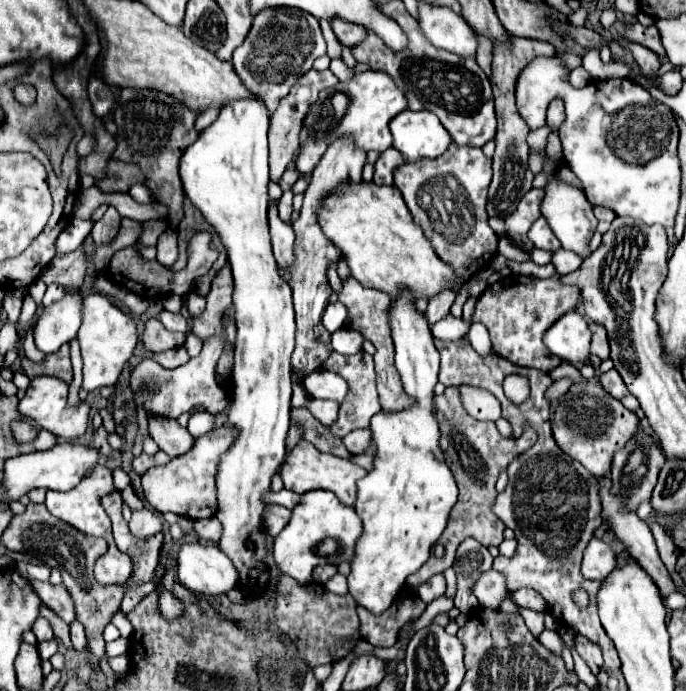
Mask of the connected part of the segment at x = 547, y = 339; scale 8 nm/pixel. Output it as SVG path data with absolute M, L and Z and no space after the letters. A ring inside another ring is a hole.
M577 312L563 314L543 336L545 346L571 364L583 364L589 356L589 342L591 330L587 320Z

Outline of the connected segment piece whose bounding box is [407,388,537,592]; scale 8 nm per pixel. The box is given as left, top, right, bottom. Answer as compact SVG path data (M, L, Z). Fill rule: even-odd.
M445 388L445 392L441 396L433 396L433 404L435 404L435 418L439 422L439 432L441 432L439 442L445 452L445 462L455 476L455 482L459 488L459 498L449 514L447 528L443 530L443 534L439 538L439 544L445 546L445 556L437 558L435 554L431 554L431 558L421 566L421 570L417 570L413 576L409 576L407 586L411 592L415 592L417 586L421 582L427 582L433 574L445 572L453 564L457 546L465 538L475 538L483 546L499 546L503 542L505 524L491 512L491 504L497 496L495 482L499 478L501 468L507 468L509 462L515 456L519 456L519 452L529 450L537 442L537 432L531 426L527 426L523 430L521 438L511 440L511 438L503 438L499 434L495 422L481 422L481 420L475 420L473 416L469 416L461 404L457 388Z

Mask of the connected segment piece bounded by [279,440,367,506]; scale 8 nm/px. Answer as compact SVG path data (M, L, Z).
M301 440L289 454L287 462L281 466L281 478L285 482L287 490L293 490L297 494L305 494L309 490L331 490L345 506L353 506L355 504L355 494L357 494L357 480L363 478L367 474L367 470L363 470L361 466L353 464L351 460L333 456L333 454L325 454L319 452L313 444Z

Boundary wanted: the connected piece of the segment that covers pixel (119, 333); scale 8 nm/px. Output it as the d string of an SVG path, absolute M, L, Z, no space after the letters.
M91 292L85 298L85 314L77 338L83 356L83 388L95 390L103 386L113 386L119 380L125 362L131 358L139 342L139 332L133 316L125 314L115 304L111 304L105 294Z

